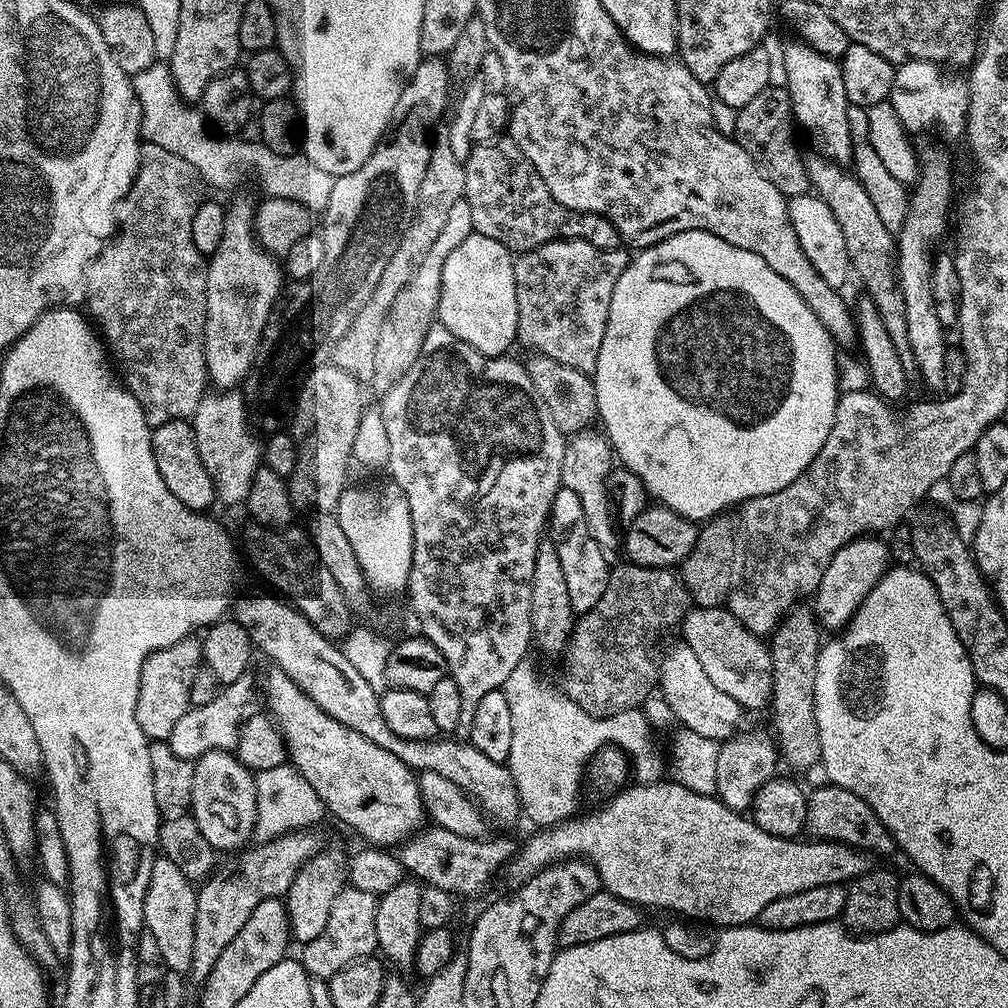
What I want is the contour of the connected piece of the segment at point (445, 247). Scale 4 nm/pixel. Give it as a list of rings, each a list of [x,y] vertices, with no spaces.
[[[465,199],[454,202],[447,221],[438,233],[438,239],[430,245],[430,250],[426,250],[426,258],[418,262],[418,270],[414,270],[410,282],[398,290],[398,298],[394,298],[394,306],[390,306],[390,311],[382,322],[378,346],[374,349],[374,374],[371,378],[371,383],[377,384],[380,390],[395,386],[406,374],[406,370],[414,366],[414,358],[418,358],[422,342],[426,340],[426,334],[437,319],[438,298],[442,290],[442,266],[446,266],[446,258],[450,258],[450,254],[471,232],[470,202]]]

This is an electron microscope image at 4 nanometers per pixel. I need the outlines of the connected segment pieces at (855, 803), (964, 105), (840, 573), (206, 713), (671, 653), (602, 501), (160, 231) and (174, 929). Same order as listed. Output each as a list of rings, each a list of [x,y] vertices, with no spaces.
[[[828,782],[825,785],[825,788],[816,788],[807,793],[808,809],[804,826],[809,837],[848,844],[849,847],[858,848],[873,857],[888,856],[897,851],[895,838],[888,833],[886,826],[882,826],[882,822],[876,817],[874,810],[870,810],[865,800],[834,783]]]
[[[908,60],[896,68],[890,101],[901,124],[909,133],[937,128],[948,140],[965,135],[968,119],[968,85],[963,79],[951,76],[931,60]]]
[[[865,534],[858,540],[851,540],[849,544],[842,545],[834,554],[830,566],[826,566],[826,574],[822,574],[822,582],[814,593],[814,611],[818,617],[819,627],[824,630],[843,629],[866,598],[866,594],[874,590],[874,586],[889,567],[888,548],[880,538]]]
[[[247,672],[238,677],[234,682],[225,685],[217,691],[217,694],[205,706],[191,707],[174,724],[167,739],[174,754],[180,758],[196,761],[204,753],[214,749],[233,751],[239,736],[239,726],[250,717],[257,715],[256,700],[258,704],[258,690],[254,688],[253,673]]]
[[[677,642],[665,650],[664,658],[662,656],[658,664],[657,679],[660,694],[681,727],[717,742],[735,735],[744,710],[707,677],[706,670],[688,644]]]
[[[585,430],[573,432],[567,437],[562,454],[560,483],[563,487],[574,490],[574,494],[578,494],[578,502],[582,502],[590,534],[594,534],[594,542],[598,542],[602,554],[609,562],[616,562],[622,556],[622,536],[616,521],[612,519],[612,507],[608,505],[606,494],[606,478],[614,467],[614,453],[607,439],[600,434],[595,436],[594,433],[595,431]]]
[[[145,143],[140,149],[140,165],[136,171],[134,182],[117,207],[117,225],[110,239],[105,243],[104,249],[90,261],[88,270],[84,273],[86,278],[84,295],[86,297],[86,305],[88,304],[88,308],[86,307],[87,315],[94,321],[95,327],[98,329],[99,335],[102,337],[103,343],[106,345],[119,375],[122,377],[124,387],[134,394],[134,398],[142,406],[144,416],[148,420],[149,425],[152,426],[162,422],[170,422],[171,420],[188,420],[195,413],[196,407],[206,395],[204,384],[207,385],[209,383],[206,354],[204,353],[208,265],[205,253],[200,252],[198,246],[194,246],[194,234],[192,233],[194,214],[202,202],[200,188],[202,189],[200,175],[194,170],[194,166],[190,166],[190,162],[178,158],[178,154],[170,154],[170,150],[162,150],[162,146]]]
[[[163,854],[152,861],[150,880],[144,891],[144,922],[146,932],[156,943],[156,952],[172,972],[191,973],[194,958],[194,914],[196,913],[197,889]]]

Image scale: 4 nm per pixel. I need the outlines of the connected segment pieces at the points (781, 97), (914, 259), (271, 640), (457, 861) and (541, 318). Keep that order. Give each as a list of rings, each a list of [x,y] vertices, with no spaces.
[[[770,86],[762,90],[762,94],[756,95],[751,102],[746,102],[746,106],[739,108],[736,113],[734,139],[740,143],[742,150],[746,150],[746,154],[750,154],[750,158],[754,158],[758,170],[762,170],[762,174],[770,178],[774,186],[778,186],[783,196],[802,196],[809,191],[810,185],[804,156],[796,145],[797,133],[794,131],[792,103],[787,87],[776,87]]]
[[[928,144],[918,152],[919,169],[910,188],[908,213],[902,230],[898,233],[896,275],[900,277],[902,302],[906,304],[906,338],[914,354],[915,371],[932,388],[939,389],[944,383],[944,363],[949,345],[944,341],[946,330],[934,314],[932,294],[933,253],[928,253],[932,243],[944,232],[944,219],[952,204],[952,168],[944,152]]]
[[[279,595],[244,596],[235,601],[234,619],[247,628],[253,645],[260,648],[272,659],[271,663],[280,668],[297,686],[310,697],[330,718],[342,722],[350,730],[358,730],[362,738],[370,738],[382,750],[390,750],[407,768],[417,773],[433,772],[450,778],[454,786],[464,791],[464,795],[481,809],[489,821],[512,820],[518,816],[518,797],[511,786],[496,788],[492,792],[492,772],[494,766],[486,754],[481,754],[471,742],[456,738],[435,740],[403,740],[390,730],[386,718],[382,718],[380,697],[374,684],[362,678],[347,651],[337,646],[315,628],[307,618],[287,599]]]
[[[428,826],[412,833],[399,845],[398,857],[401,866],[417,881],[427,886],[438,886],[438,890],[446,890],[457,897],[472,896],[498,876],[518,851],[517,841],[488,839],[450,834],[450,830],[445,828]]]
[[[565,238],[539,244],[515,257],[514,282],[518,290],[519,343],[533,353],[554,358],[579,372],[595,373],[610,298],[616,279],[630,259],[627,247],[602,250],[585,240]]]

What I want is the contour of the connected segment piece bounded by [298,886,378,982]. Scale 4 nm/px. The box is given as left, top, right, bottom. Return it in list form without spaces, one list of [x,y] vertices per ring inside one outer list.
[[[351,886],[341,889],[331,907],[326,928],[312,941],[305,943],[298,953],[298,959],[309,977],[327,982],[331,976],[338,974],[338,970],[350,966],[355,960],[371,957],[377,951],[376,902],[377,897],[366,890]]]

